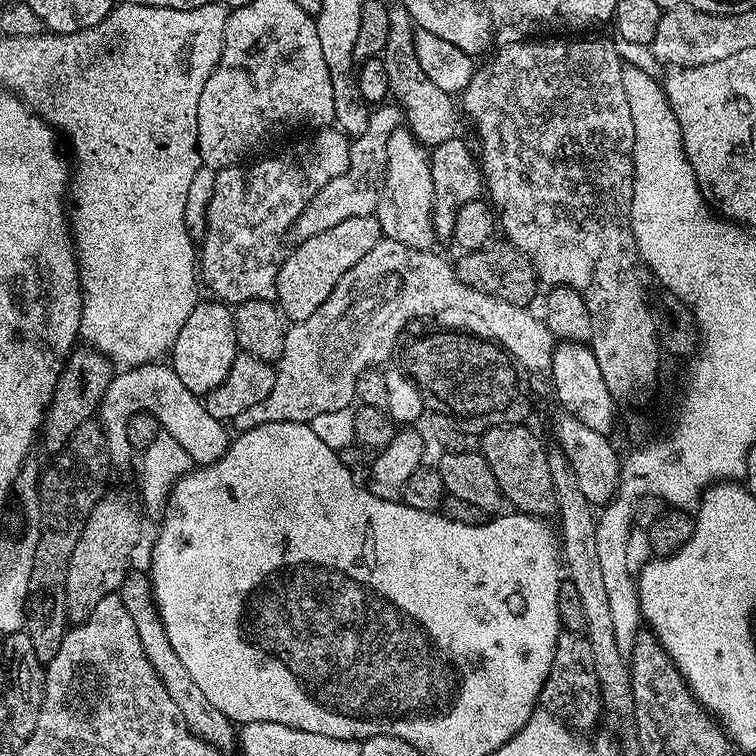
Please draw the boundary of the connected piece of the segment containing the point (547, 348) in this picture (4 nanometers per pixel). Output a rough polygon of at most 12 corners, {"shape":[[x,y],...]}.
{"shape":[[381,238],[289,323],[274,390],[236,416],[349,407],[411,320],[500,345],[525,373],[554,337],[531,307]]}

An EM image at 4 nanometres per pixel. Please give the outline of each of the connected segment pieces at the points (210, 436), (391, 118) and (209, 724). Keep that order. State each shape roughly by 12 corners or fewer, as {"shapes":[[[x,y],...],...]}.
{"shapes":[[[167,363],[113,375],[98,409],[109,446],[158,417],[193,465],[226,454],[225,421]],[[399,104],[371,109],[352,165],[292,223],[293,245],[375,213]],[[149,577],[118,594],[166,694],[195,736],[221,750],[237,725],[210,706],[178,658],[154,607]]]}

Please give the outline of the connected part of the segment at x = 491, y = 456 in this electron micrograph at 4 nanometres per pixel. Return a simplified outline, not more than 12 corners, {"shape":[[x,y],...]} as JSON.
{"shape":[[524,424],[488,428],[479,451],[515,511],[557,511],[549,449]]}

